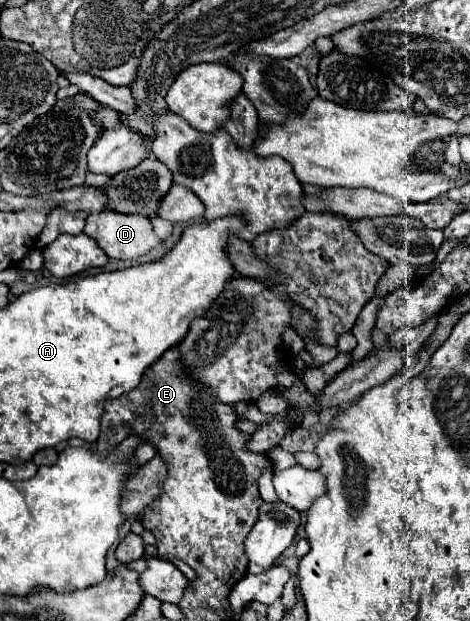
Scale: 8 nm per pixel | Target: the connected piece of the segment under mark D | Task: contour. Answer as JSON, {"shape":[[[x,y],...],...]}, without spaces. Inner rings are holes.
{"shape":[[[102,210],[86,218],[84,234],[98,240],[100,248],[116,260],[132,260],[156,248],[160,238],[152,232],[150,220],[138,214],[118,214]]]}

